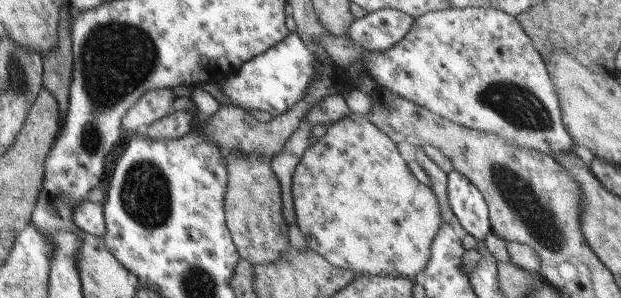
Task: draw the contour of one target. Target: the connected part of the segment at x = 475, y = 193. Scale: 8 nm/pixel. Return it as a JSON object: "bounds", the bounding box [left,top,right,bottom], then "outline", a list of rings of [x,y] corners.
{"bounds":[446,169,499,266],"outline":[[[453,169],[446,174],[449,208],[463,228],[463,232],[473,235],[478,241],[477,251],[486,260],[498,266],[499,262],[483,246],[483,238],[492,230],[490,212],[481,191],[462,172]]]}

